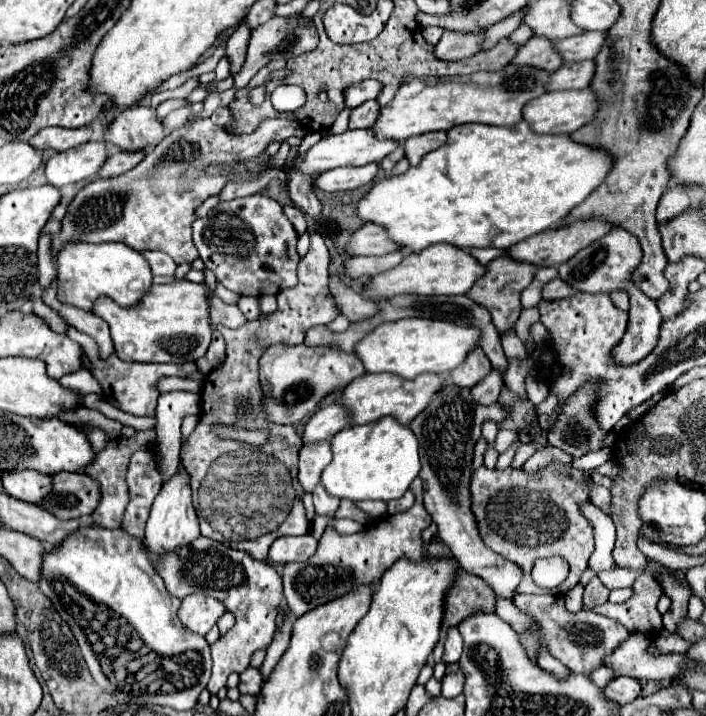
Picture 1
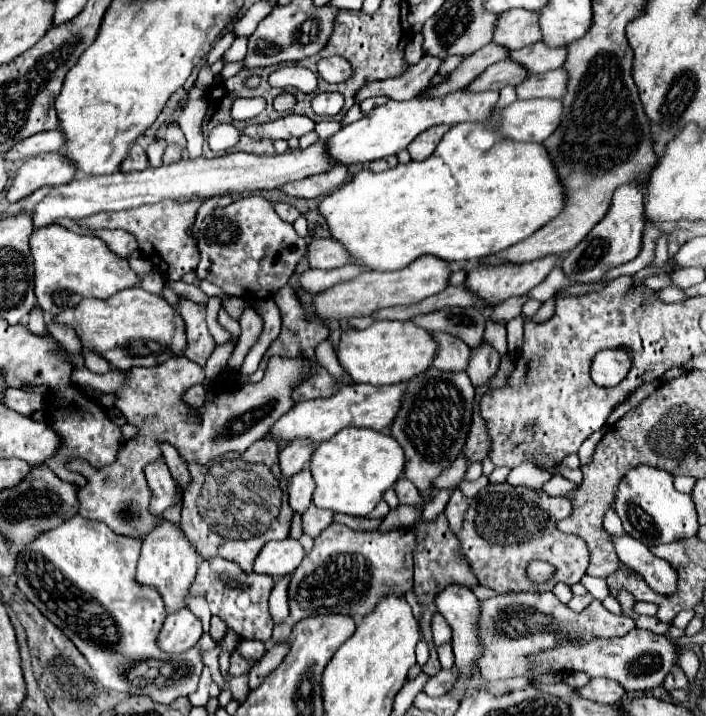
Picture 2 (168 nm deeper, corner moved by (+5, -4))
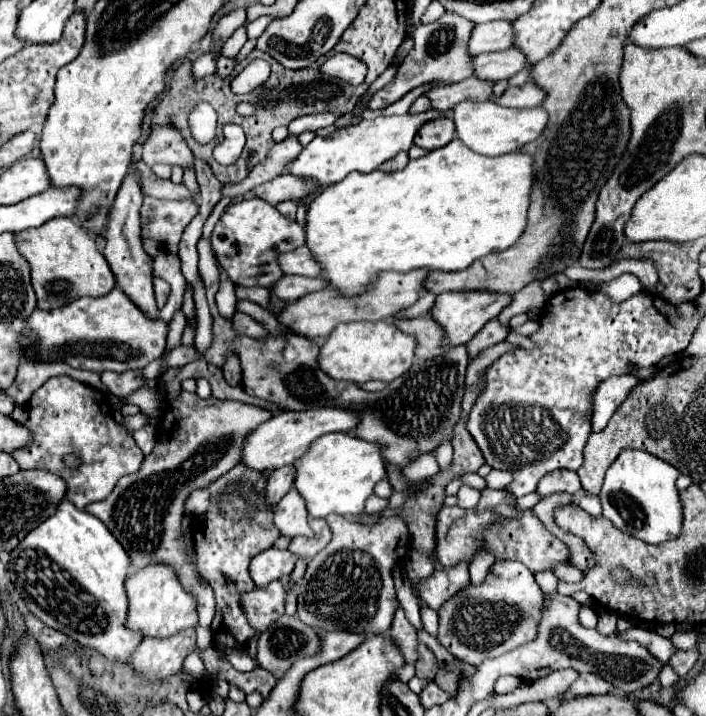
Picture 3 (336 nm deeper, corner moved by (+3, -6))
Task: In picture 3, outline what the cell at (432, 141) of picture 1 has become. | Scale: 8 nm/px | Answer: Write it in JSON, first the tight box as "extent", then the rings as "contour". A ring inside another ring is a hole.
{"extent":[415,115,455,151],"contour":[[[441,115],[439,119],[431,119],[431,123],[419,127],[415,135],[415,145],[433,151],[445,147],[453,137],[455,137],[453,115]]]}

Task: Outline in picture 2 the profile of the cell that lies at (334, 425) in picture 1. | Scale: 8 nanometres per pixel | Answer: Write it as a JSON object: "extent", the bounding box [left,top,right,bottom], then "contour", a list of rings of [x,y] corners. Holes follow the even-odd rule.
{"extent":[279,441,313,477],"contour":[[[291,441],[281,453],[279,453],[279,465],[285,477],[295,475],[297,471],[305,469],[309,465],[309,457],[313,455],[313,441]]]}

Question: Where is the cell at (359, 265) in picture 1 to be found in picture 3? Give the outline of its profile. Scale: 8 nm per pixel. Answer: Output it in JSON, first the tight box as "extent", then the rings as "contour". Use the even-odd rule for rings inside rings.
{"extent":[271,275,327,303],"contour":[[[283,275],[283,279],[279,279],[279,283],[275,283],[275,287],[271,287],[271,293],[277,295],[281,301],[291,303],[307,293],[325,289],[327,283],[325,279],[309,279],[309,277],[299,277],[299,275]]]}

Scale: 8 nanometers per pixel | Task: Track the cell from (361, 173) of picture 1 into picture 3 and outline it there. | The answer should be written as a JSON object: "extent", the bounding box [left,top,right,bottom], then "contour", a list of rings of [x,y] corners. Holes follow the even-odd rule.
{"extent":[253,173,317,205],"contour":[[[283,173],[277,175],[275,179],[261,183],[253,189],[253,195],[259,199],[265,199],[271,205],[277,205],[281,201],[297,201],[307,193],[313,193],[317,189],[317,185],[309,179],[297,179],[295,175]]]}

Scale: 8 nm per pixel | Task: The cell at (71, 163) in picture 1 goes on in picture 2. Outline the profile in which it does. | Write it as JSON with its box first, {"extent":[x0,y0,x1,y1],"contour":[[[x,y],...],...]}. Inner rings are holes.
{"extent":[7,153,77,201],"contour":[[[43,153],[31,157],[17,171],[7,191],[7,201],[21,201],[21,197],[29,197],[29,193],[35,193],[45,185],[65,185],[73,181],[75,175],[77,167],[73,167],[73,163],[61,153]]]}

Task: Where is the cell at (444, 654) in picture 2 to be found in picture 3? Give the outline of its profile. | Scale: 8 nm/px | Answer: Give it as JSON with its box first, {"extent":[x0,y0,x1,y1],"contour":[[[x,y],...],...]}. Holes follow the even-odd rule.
{"extent":[419,603,437,635],"contour":[[[427,603],[425,605],[419,605],[419,613],[421,613],[421,621],[423,621],[423,629],[429,633],[429,635],[437,635],[437,611],[435,609],[429,609]]]}

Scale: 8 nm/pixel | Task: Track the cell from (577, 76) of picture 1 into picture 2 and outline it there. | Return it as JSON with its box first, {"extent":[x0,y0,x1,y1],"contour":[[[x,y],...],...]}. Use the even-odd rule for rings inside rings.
{"extent":[517,67,569,99],"contour":[[[563,67],[549,71],[549,73],[541,73],[537,77],[529,75],[521,85],[517,85],[517,97],[519,99],[535,99],[535,97],[561,99],[565,97],[567,79],[569,77]]]}

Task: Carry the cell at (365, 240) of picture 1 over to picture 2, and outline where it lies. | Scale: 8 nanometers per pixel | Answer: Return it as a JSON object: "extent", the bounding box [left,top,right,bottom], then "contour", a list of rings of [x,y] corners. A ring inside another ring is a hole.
{"extent":[309,239,349,269],"contour":[[[315,239],[309,245],[309,265],[319,269],[335,269],[349,263],[349,255],[339,241]]]}

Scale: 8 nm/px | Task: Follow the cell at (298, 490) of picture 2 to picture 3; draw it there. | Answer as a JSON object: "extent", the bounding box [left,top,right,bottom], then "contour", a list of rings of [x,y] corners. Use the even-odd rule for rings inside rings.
{"extent":[273,489,313,537],"contour":[[[291,489],[281,503],[273,509],[273,525],[279,529],[279,535],[283,537],[311,537],[313,531],[307,523],[307,509],[303,503],[303,497],[295,489]]]}

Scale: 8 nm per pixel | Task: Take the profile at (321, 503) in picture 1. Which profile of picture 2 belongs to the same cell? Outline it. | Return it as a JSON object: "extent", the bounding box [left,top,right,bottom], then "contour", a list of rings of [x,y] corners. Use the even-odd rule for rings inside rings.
{"extent":[303,503,333,537],"contour":[[[313,503],[309,509],[303,513],[303,531],[311,537],[317,537],[329,523],[333,521],[333,511],[331,509],[317,509]]]}

